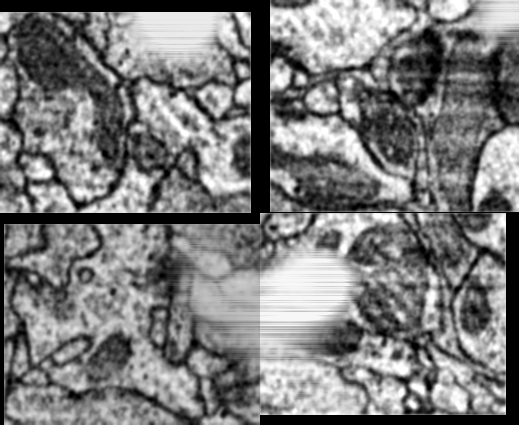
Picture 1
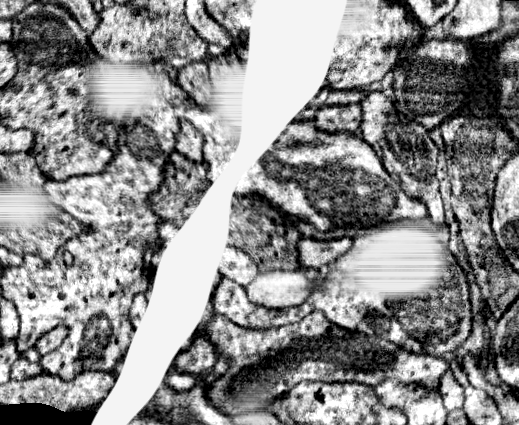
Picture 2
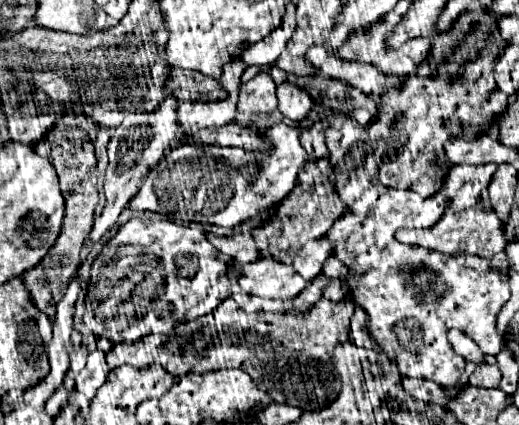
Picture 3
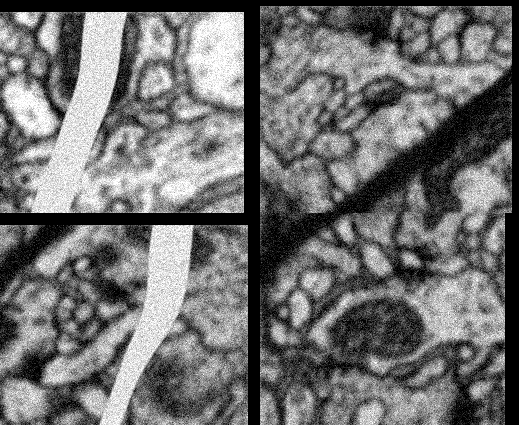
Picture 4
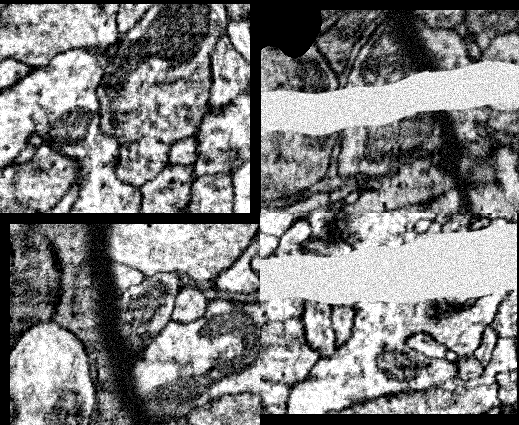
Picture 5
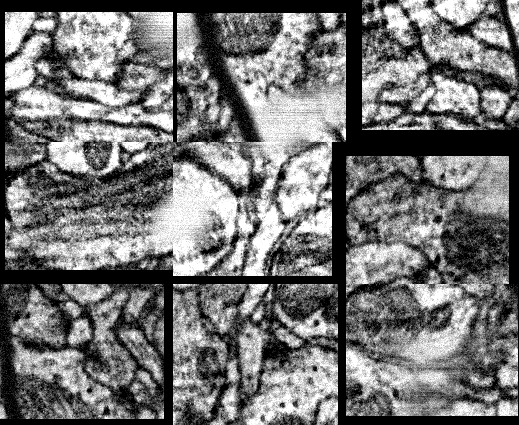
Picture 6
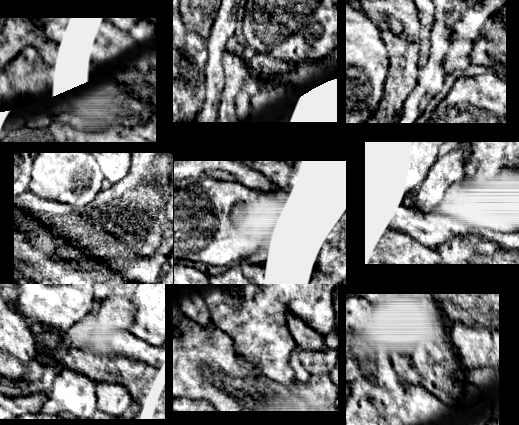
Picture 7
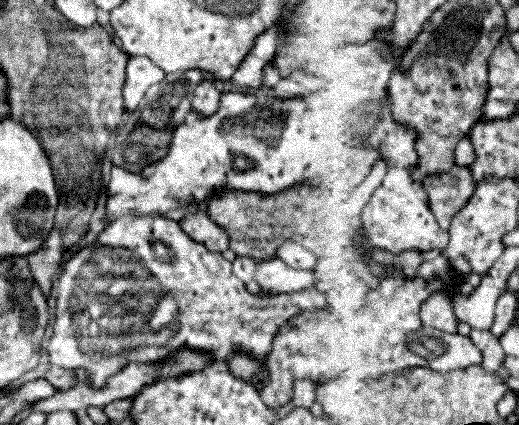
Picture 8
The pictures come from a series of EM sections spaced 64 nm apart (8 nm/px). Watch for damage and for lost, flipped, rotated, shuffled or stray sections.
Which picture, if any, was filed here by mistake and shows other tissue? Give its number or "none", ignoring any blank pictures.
4

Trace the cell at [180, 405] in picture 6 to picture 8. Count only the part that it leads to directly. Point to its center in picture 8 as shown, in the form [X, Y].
[7, 313]

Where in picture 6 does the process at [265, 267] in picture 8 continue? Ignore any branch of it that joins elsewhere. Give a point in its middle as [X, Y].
[455, 162]

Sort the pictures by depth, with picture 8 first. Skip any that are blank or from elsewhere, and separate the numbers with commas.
8, 5, 1, 2, 3, 7, 6

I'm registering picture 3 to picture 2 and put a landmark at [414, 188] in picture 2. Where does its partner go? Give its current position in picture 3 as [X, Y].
[132, 177]

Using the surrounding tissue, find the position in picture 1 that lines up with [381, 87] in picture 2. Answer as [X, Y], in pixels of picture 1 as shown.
[361, 74]

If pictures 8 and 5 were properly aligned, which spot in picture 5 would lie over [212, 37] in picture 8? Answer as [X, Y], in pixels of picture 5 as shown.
[197, 236]

